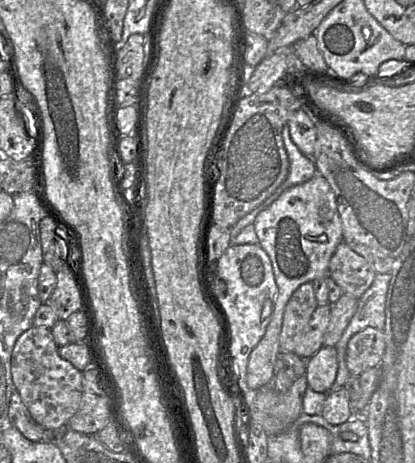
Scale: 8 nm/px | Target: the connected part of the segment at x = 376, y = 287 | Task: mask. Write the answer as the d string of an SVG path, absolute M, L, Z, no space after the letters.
M391 273L376 274L372 285L358 299L357 310L335 346L338 361L345 362L345 369L348 369L346 364L347 345L354 334L366 327L384 331L386 323L386 296L391 277Z

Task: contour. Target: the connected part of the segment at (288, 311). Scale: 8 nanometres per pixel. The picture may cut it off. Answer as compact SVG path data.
M312 282L300 285L286 304L279 335L281 353L294 352L318 307Z

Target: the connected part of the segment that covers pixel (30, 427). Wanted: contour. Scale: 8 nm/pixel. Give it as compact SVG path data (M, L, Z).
M17 390L11 396L8 417L11 425L18 429L25 438L34 442L54 441L56 433L60 432L47 431L40 426L32 418Z

